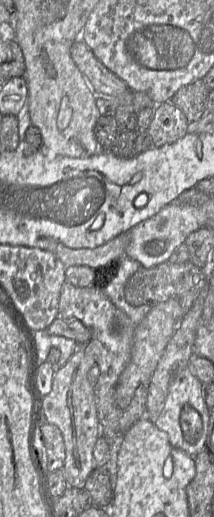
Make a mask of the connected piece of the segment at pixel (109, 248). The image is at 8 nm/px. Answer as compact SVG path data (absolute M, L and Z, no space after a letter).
M123 233L96 248L73 249L58 243L53 253L65 267L82 265L103 272L115 270L112 266L125 256L129 243L130 234Z

